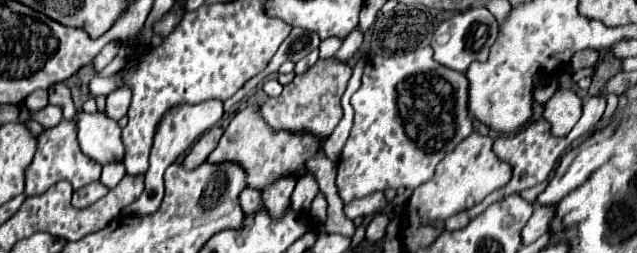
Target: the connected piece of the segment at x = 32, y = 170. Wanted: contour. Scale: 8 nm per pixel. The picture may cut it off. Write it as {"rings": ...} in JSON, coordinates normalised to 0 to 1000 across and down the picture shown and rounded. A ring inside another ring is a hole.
{"rings":[[[97,474],[91,498],[72,514],[66,538],[60,538],[60,593],[57,617],[47,648],[47,664],[41,672],[41,775],[53,775],[53,767],[66,767],[72,759],[82,727],[94,719],[94,711],[107,711],[113,727],[113,743],[129,743],[141,719],[157,711],[157,672],[160,656],[154,656],[154,640],[148,640],[144,625],[135,625],[126,593],[122,545],[119,545],[119,482],[110,474]]]}

